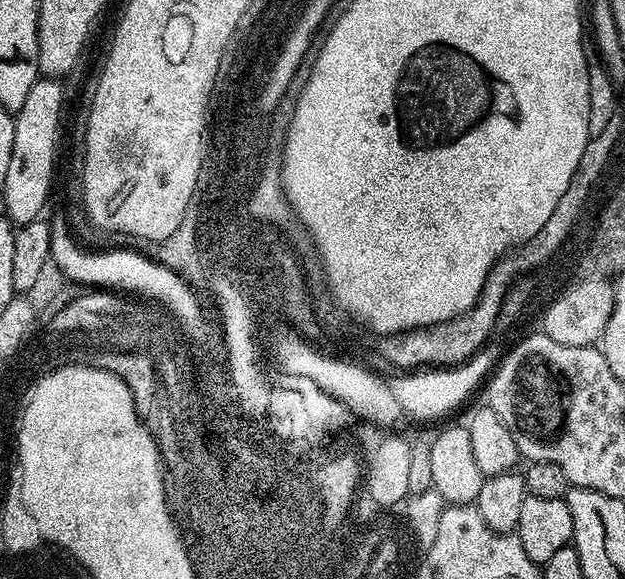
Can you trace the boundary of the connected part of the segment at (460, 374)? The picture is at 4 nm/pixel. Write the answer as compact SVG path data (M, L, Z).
M483 347L472 358L460 367L449 369L422 369L417 373L398 375L396 379L390 379L388 386L396 401L399 410L408 413L414 419L438 419L449 411L454 411L474 390L478 382L485 380L495 370L493 362L494 351Z

